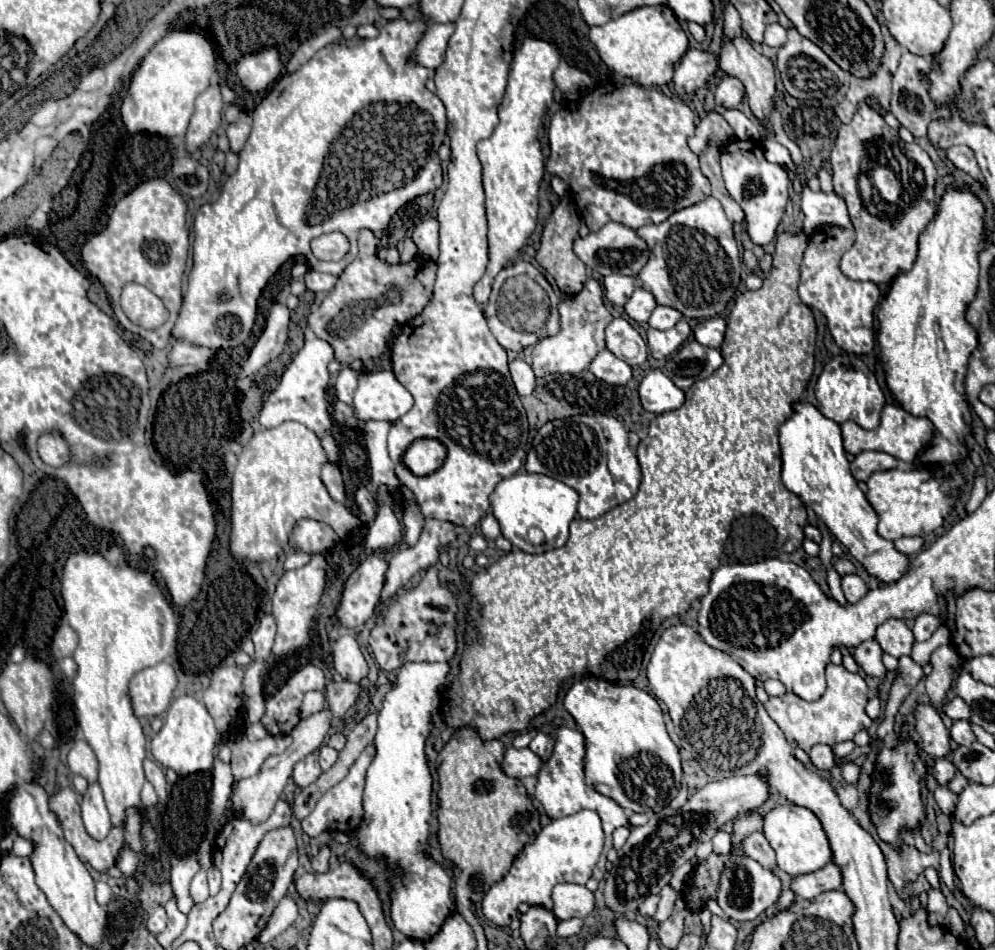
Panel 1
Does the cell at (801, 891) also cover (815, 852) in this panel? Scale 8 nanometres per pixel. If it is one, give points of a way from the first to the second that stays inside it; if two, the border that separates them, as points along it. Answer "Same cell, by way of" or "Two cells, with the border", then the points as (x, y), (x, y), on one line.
Two cells, with the border (796, 877), (817, 872), (817, 870), (821, 870), (821, 868), (824, 868), (832, 861)

